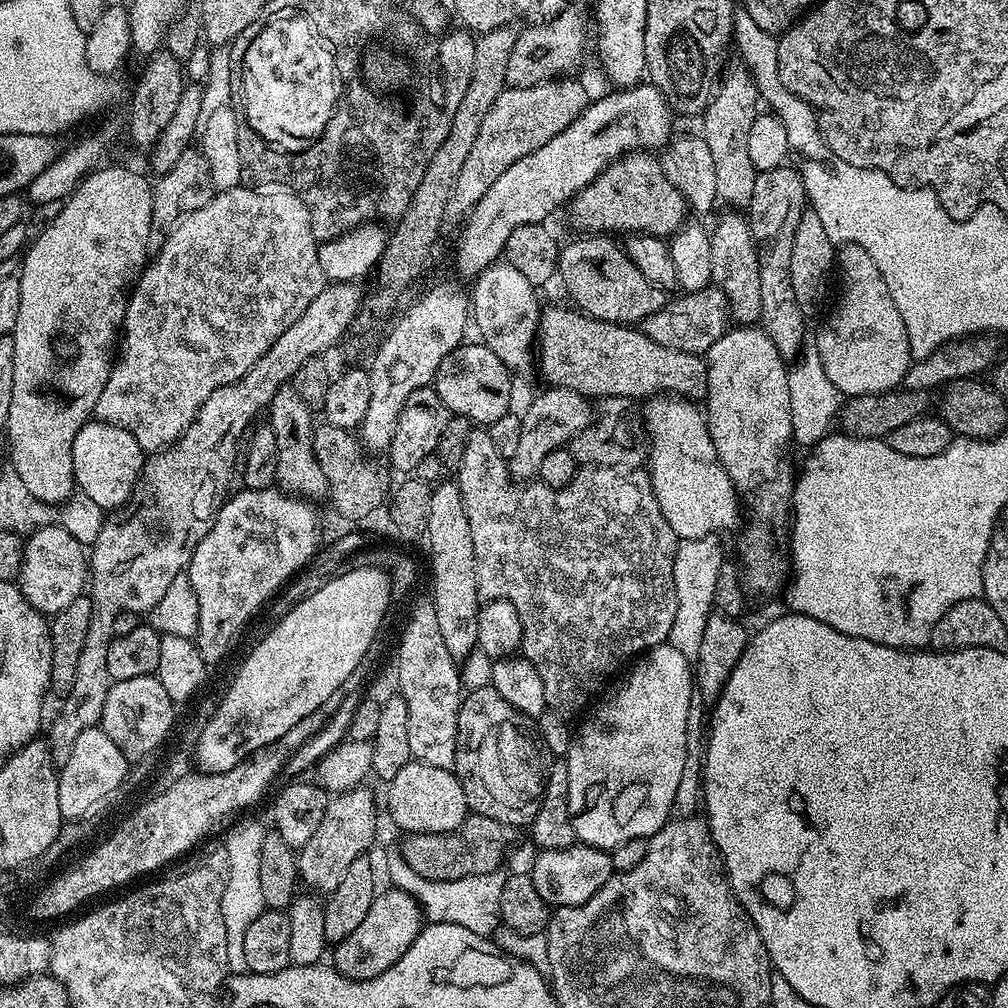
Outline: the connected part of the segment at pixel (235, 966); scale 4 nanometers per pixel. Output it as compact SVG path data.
M244 820L236 824L228 832L222 844L222 851L228 859L228 877L226 878L226 890L222 890L222 918L226 922L226 962L228 971L232 974L244 974L248 972L246 966L246 954L242 951L242 938L246 938L246 930L250 922L258 918L258 914L266 911L262 898L262 885L260 885L260 866L262 855L262 838L266 828L256 820Z

